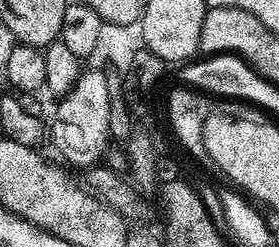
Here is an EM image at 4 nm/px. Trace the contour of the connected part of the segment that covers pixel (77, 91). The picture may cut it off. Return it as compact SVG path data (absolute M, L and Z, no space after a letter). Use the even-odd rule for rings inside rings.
M90 68L79 74L78 83L59 102L62 103L54 114L54 123L49 123L48 134L52 142L54 138L54 146L63 158L61 161L83 168L99 165L103 161L102 153L105 152L106 145L111 145L112 142L108 128L110 97L103 71Z

